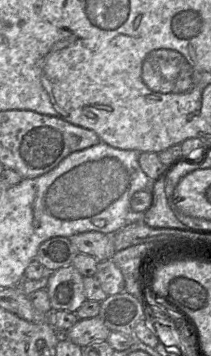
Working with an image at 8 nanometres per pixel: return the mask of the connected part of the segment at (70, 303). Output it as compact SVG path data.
M72 264L49 273L47 292L52 310L75 313L87 299L84 277Z

